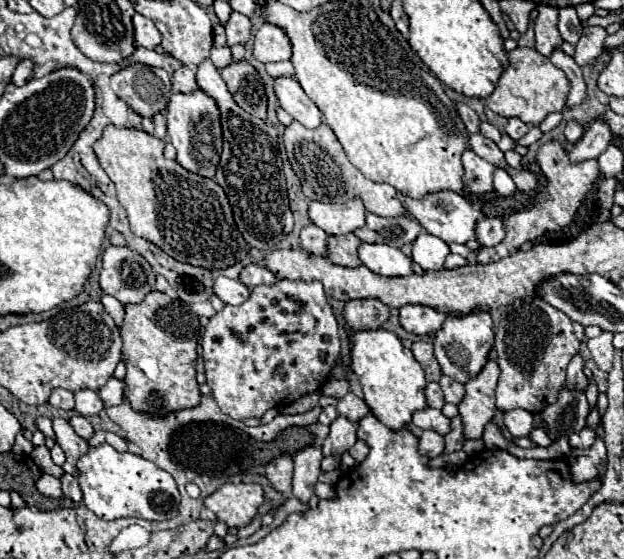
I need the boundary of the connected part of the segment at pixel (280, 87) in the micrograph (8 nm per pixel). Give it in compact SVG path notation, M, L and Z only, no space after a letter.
M279 76L273 80L275 94L285 112L293 116L293 120L301 122L307 128L317 128L321 124L321 112L313 104L313 100L303 92L299 82L293 76Z

